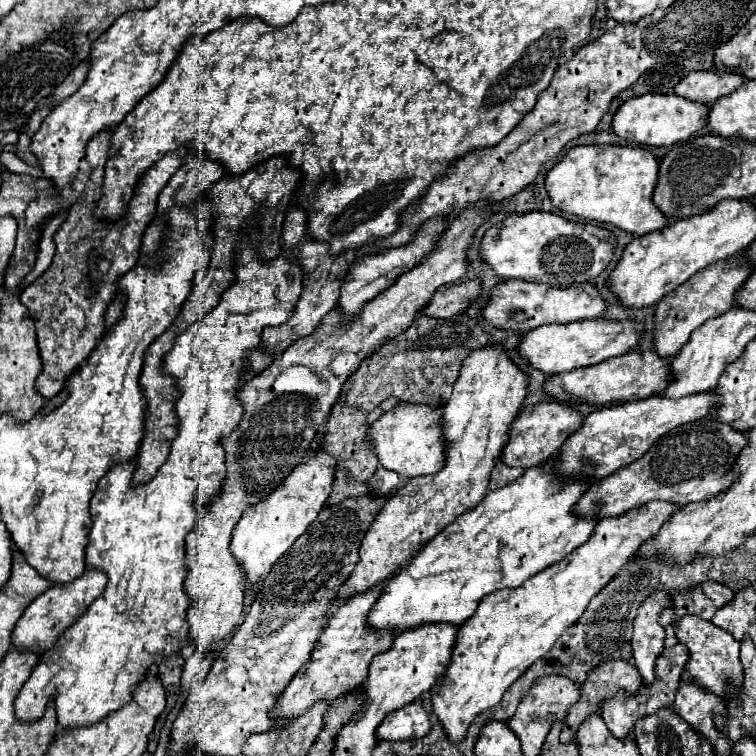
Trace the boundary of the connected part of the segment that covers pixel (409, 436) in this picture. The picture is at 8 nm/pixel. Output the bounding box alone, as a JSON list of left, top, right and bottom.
[368,404,444,478]

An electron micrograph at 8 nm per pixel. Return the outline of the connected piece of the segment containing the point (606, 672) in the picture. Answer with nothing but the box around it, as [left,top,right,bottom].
[560,660,642,744]

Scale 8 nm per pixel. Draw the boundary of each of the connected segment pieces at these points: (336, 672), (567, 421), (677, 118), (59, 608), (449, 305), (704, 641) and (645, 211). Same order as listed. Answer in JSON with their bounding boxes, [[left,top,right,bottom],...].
[[272,586,394,722],[500,402,582,468],[612,94,710,146],[12,568,108,654],[420,280,480,318],[676,616,742,704],[546,146,666,234]]

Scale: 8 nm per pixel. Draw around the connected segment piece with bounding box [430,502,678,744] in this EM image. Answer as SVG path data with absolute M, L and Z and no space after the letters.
M652 502L652 504L644 504L644 508L636 508L636 510L628 512L624 516L604 518L596 524L590 540L584 542L580 548L572 550L572 554L568 554L564 560L560 560L560 564L552 564L552 568L546 568L544 572L540 572L540 576L532 576L532 580L528 580L528 584L522 584L520 588L506 588L504 592L492 592L492 596L484 596L484 600L480 602L480 608L476 610L472 620L466 620L466 624L462 624L458 628L450 664L448 664L444 676L440 678L444 682L440 682L440 686L436 686L436 690L432 692L432 698L430 698L432 712L438 716L442 728L444 728L444 734L448 734L450 744L460 744L460 740L464 740L466 730L474 722L474 718L478 714L482 714L484 710L496 706L502 700L502 694L506 692L506 688L554 646L554 642L560 638L560 634L582 616L588 602L618 574L620 568L624 568L630 562L630 558L638 552L640 544L646 542L648 538L656 536L660 526L676 510L678 510L676 504Z

